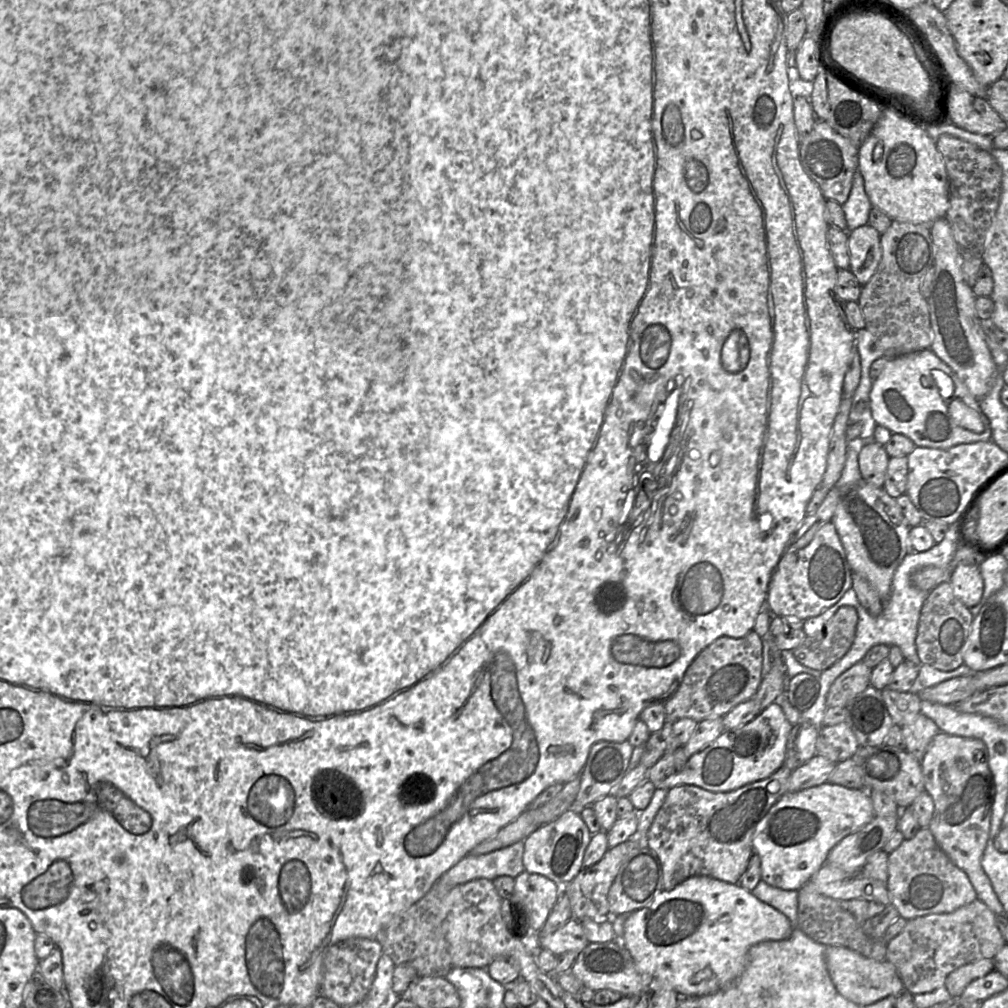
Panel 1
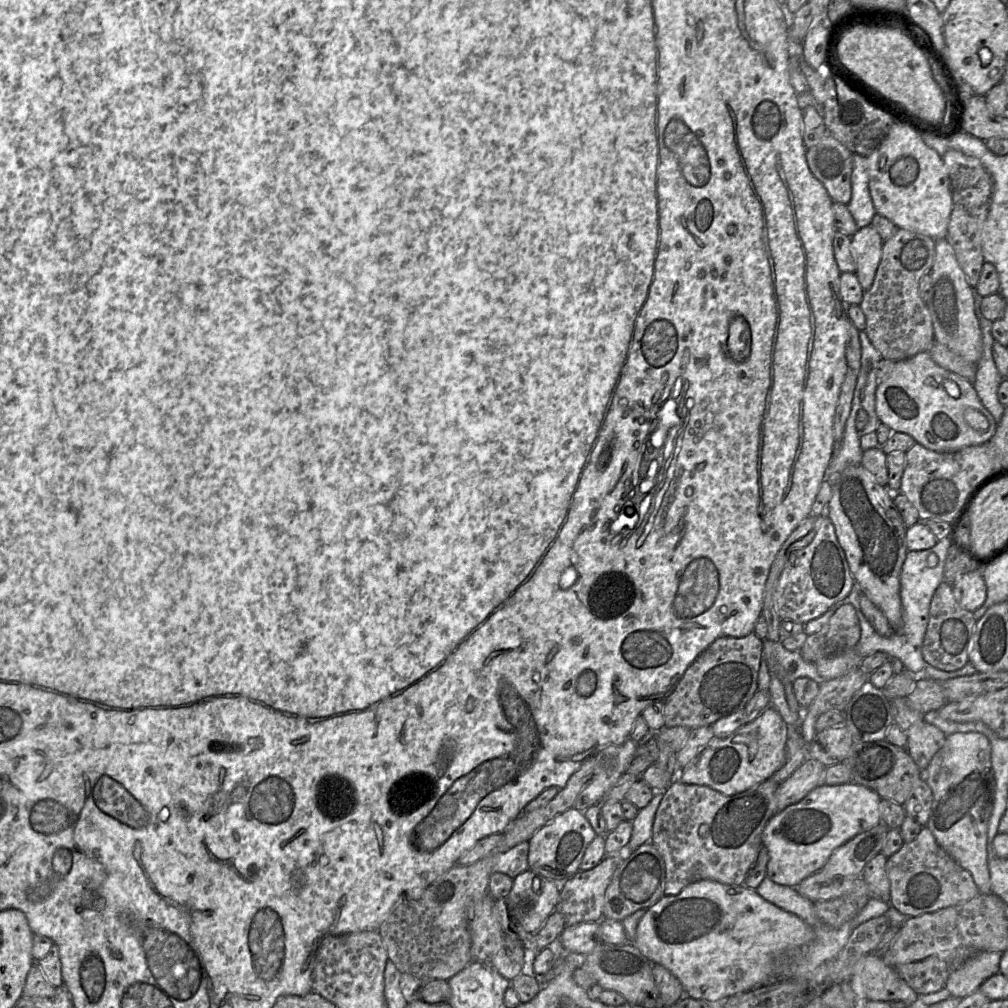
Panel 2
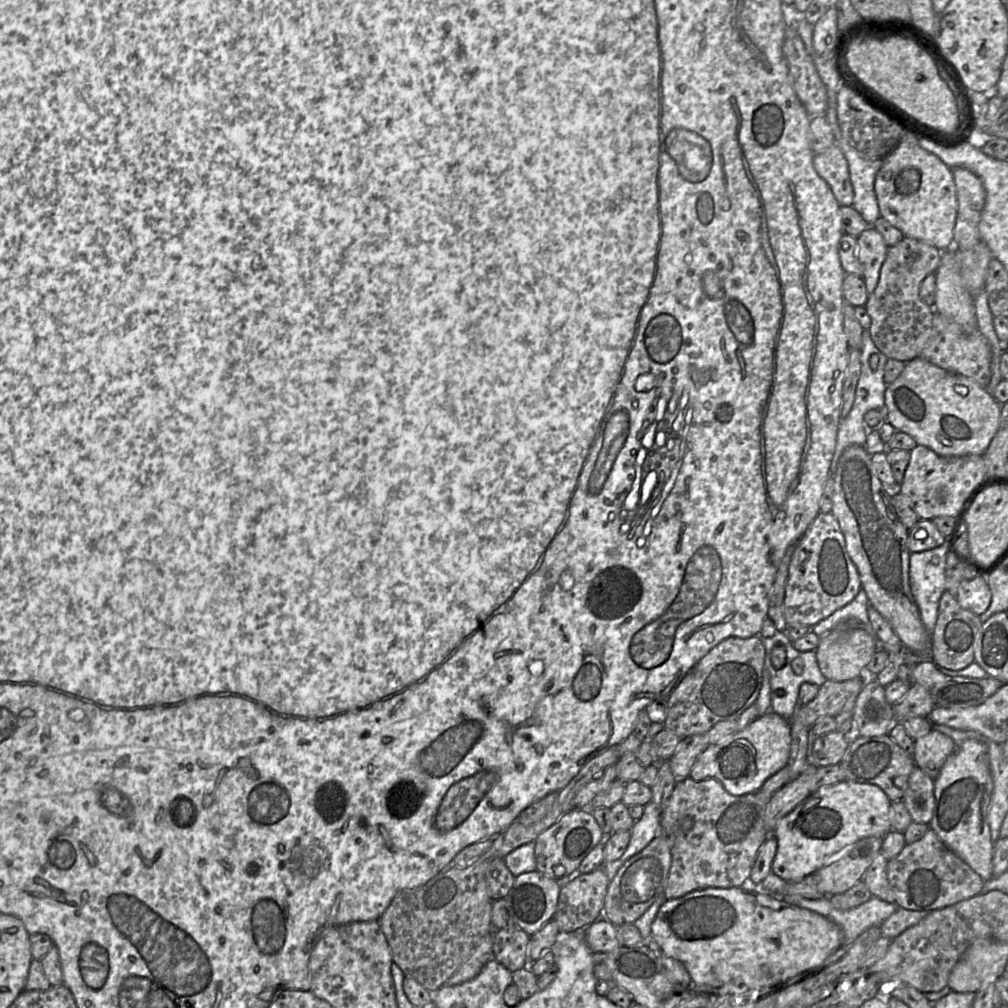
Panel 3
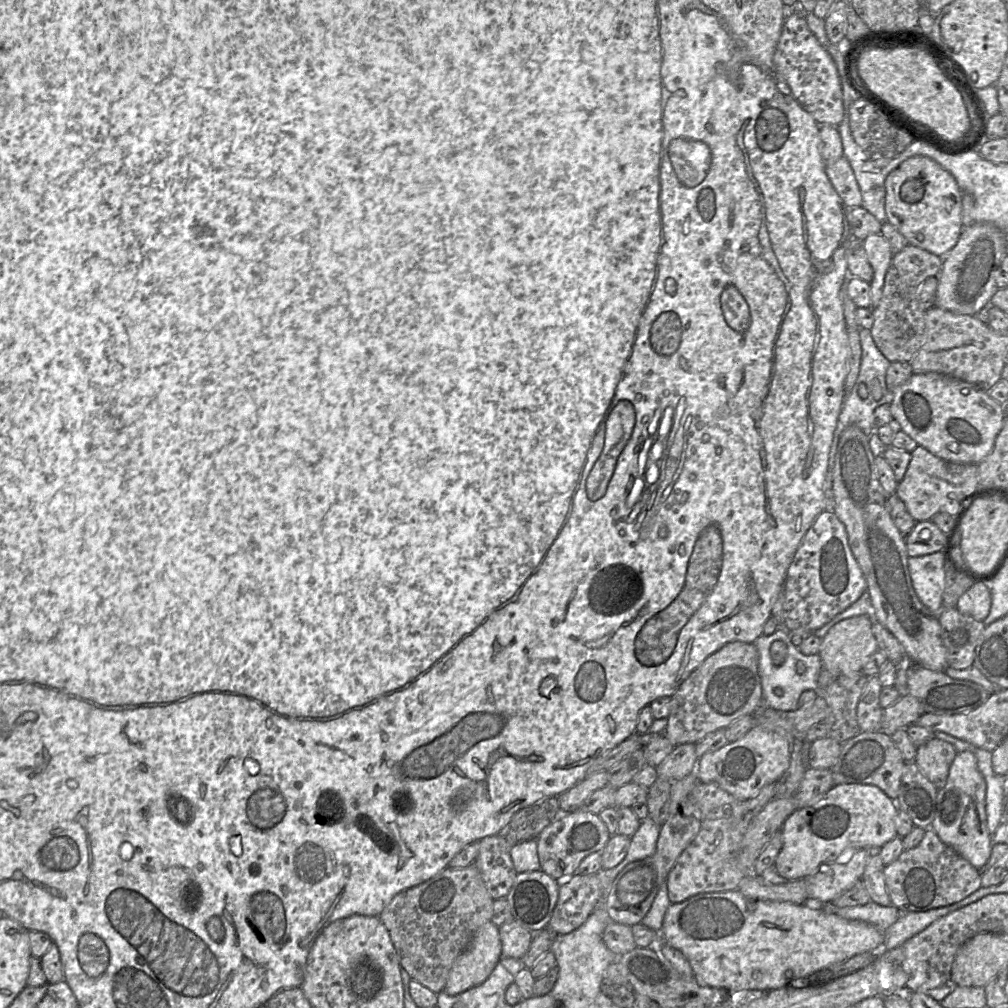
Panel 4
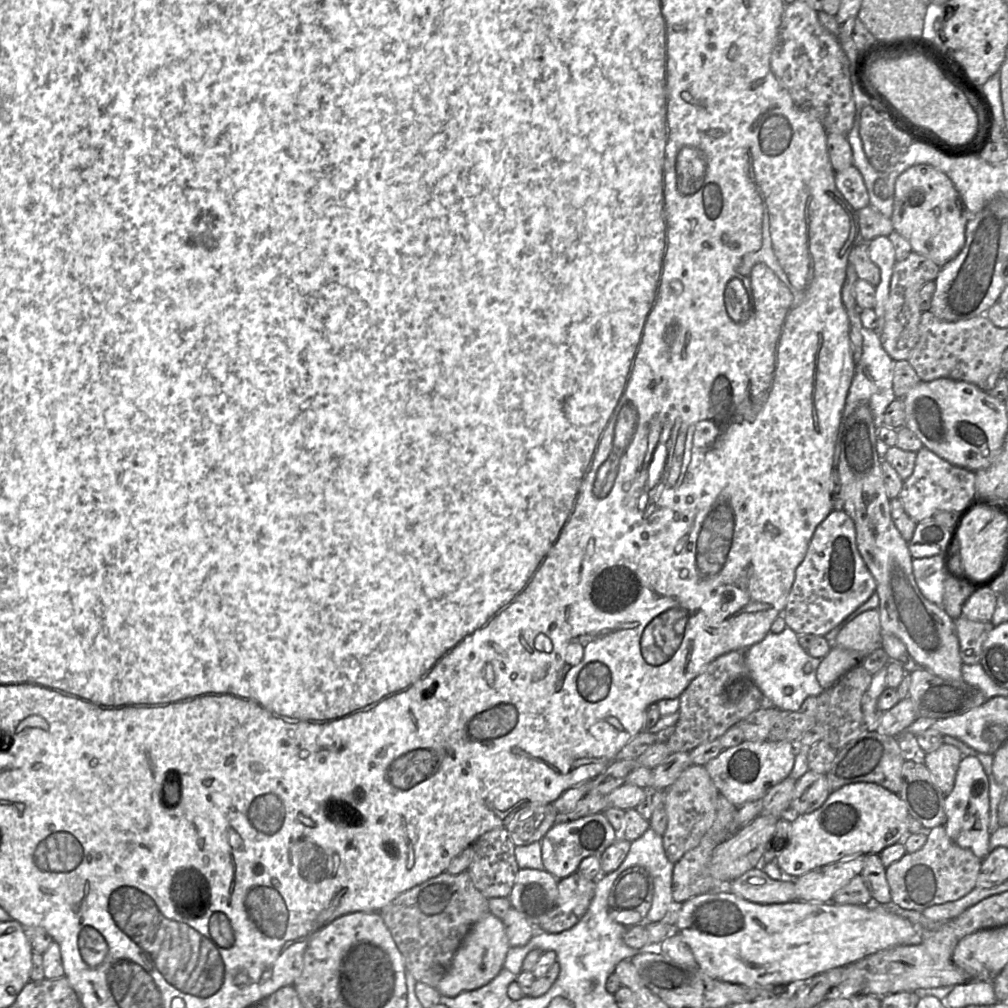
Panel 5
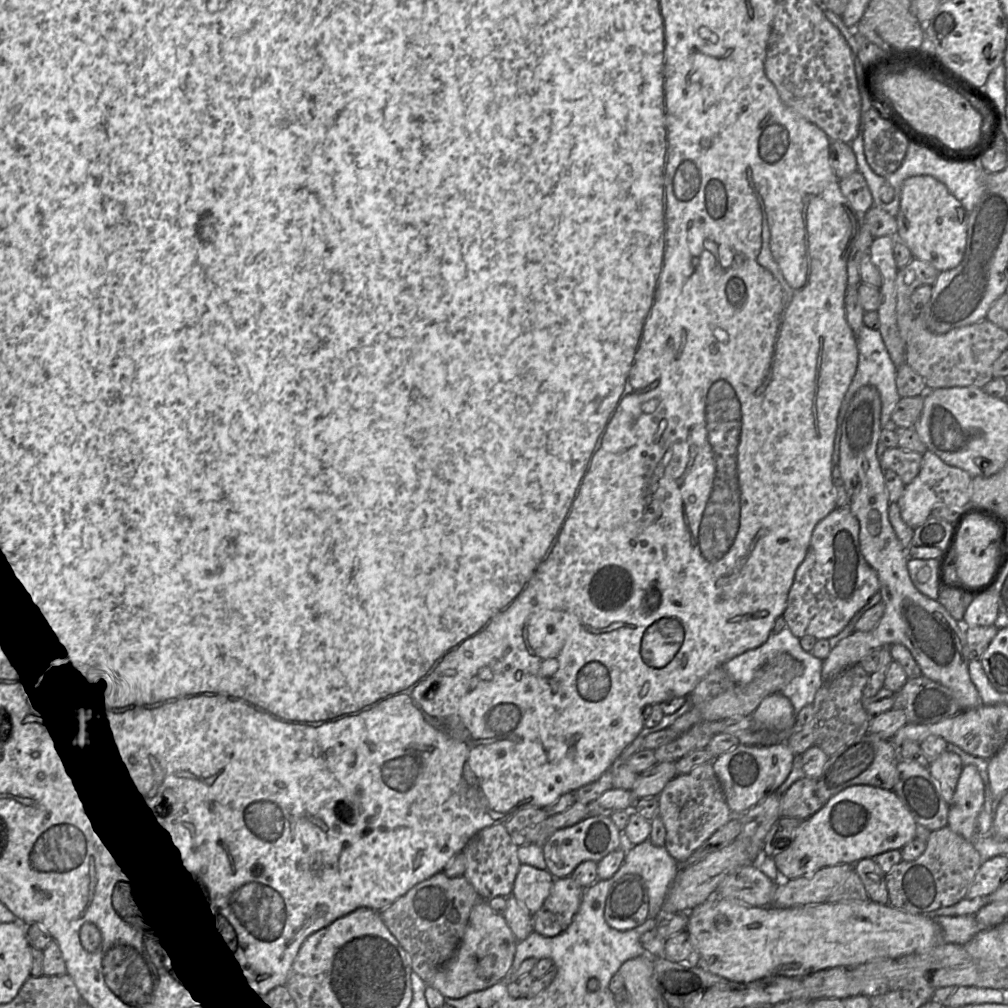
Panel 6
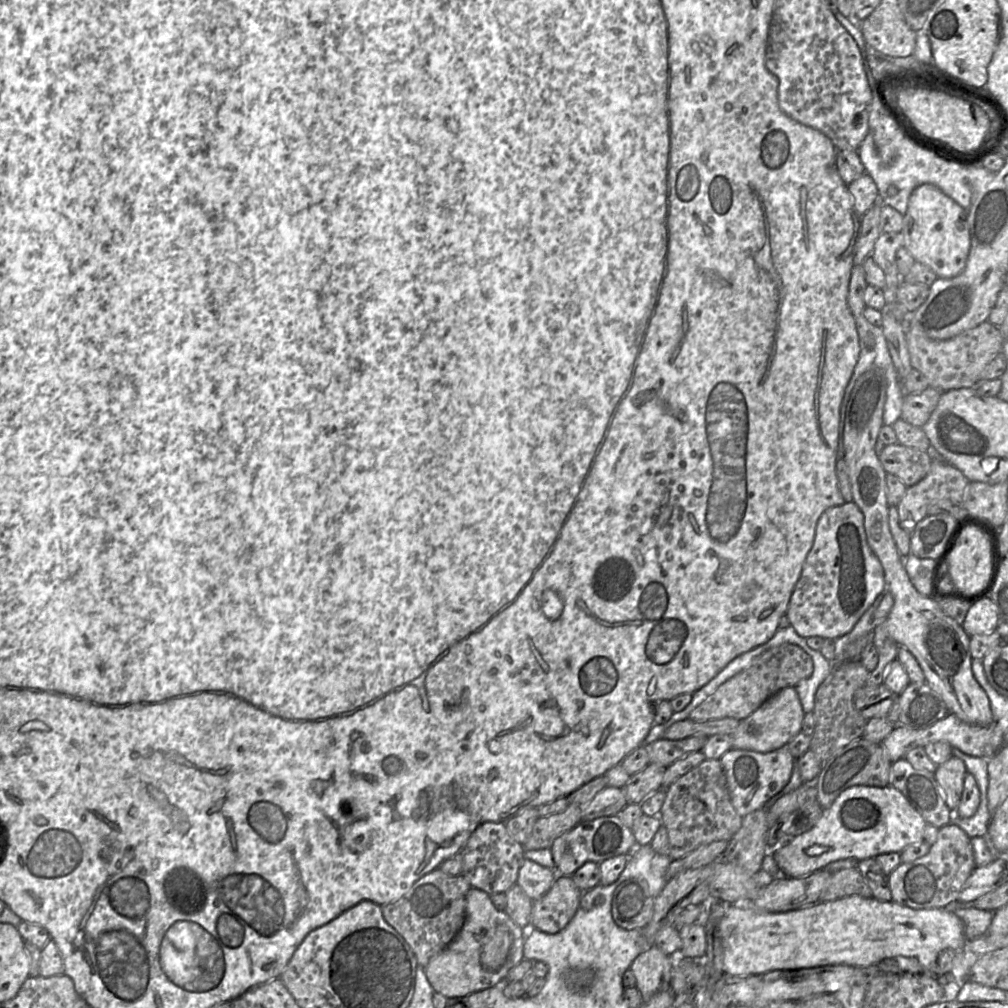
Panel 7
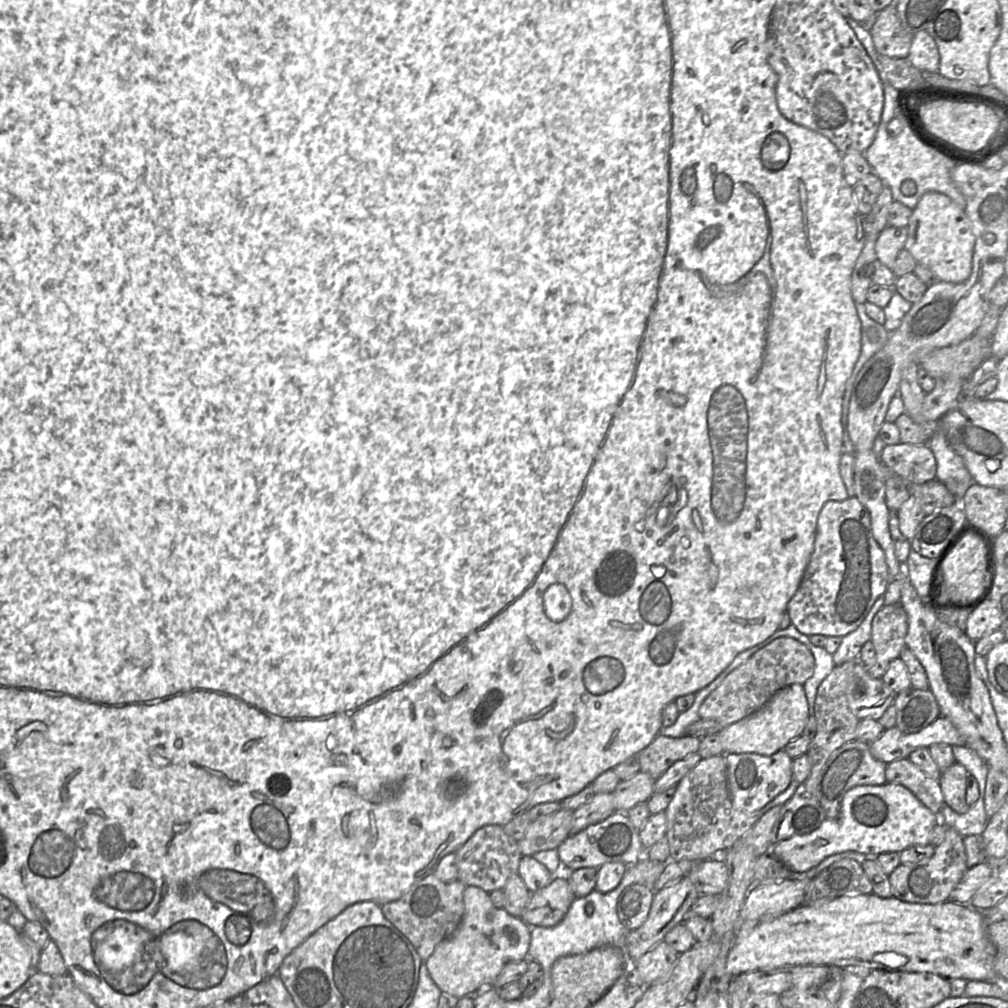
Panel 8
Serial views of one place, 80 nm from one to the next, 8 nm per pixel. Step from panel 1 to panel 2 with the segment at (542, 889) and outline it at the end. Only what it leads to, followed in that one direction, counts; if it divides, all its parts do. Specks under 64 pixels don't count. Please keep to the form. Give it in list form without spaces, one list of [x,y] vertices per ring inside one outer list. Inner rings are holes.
[[[531,870],[513,879],[506,903],[512,917],[524,931],[535,934],[556,909],[559,885]]]

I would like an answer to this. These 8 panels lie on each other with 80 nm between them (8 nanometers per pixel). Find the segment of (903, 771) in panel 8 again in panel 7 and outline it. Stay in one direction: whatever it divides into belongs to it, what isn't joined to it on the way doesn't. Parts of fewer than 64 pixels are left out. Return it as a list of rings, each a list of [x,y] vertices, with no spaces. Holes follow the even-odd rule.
[[[901,758],[891,765],[889,785],[899,790],[928,824],[941,828],[953,822],[954,812],[947,806],[941,787],[932,772],[917,769],[907,759]]]

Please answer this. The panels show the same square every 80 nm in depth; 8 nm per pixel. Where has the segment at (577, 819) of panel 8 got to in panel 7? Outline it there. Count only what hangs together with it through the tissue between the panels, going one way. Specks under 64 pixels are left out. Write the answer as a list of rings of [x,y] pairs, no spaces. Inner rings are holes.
[[[607,786],[599,791],[594,798],[582,806],[582,821],[591,821],[604,816],[618,815],[628,804],[623,790]]]

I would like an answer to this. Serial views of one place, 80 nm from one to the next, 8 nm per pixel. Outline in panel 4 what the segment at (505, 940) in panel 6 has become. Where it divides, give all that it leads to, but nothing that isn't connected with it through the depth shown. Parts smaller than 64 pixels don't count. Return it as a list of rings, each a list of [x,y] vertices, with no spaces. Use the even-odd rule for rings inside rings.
[[[492,921],[483,925],[469,947],[456,959],[443,991],[458,995],[482,984],[502,957],[499,927]]]

